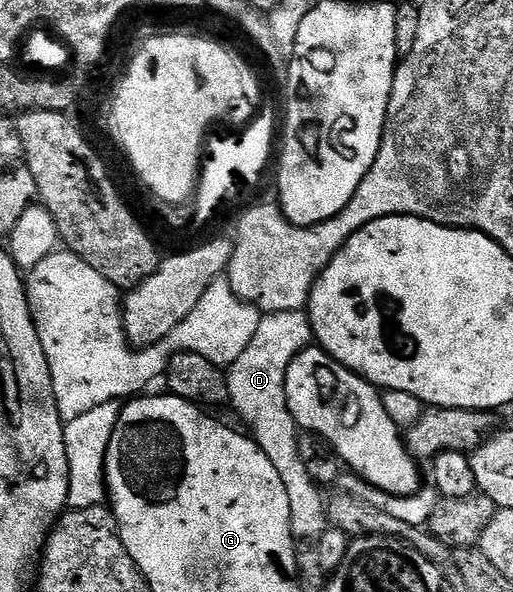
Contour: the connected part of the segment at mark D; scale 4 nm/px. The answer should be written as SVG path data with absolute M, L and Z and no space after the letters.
M306 310L264 314L257 325L257 334L253 336L253 341L249 341L249 349L245 349L245 353L241 353L241 357L237 357L237 361L233 361L233 365L225 371L231 398L230 410L235 410L243 418L244 425L242 426L255 440L255 444L263 450L265 457L273 461L277 473L281 473L281 481L285 481L285 493L289 493L291 534L299 541L318 540L319 536L329 527L325 495L319 492L322 490L311 480L302 459L299 458L300 432L296 428L295 418L289 413L289 401L285 397L285 377L289 365L306 347L312 346L312 343L311 316Z

